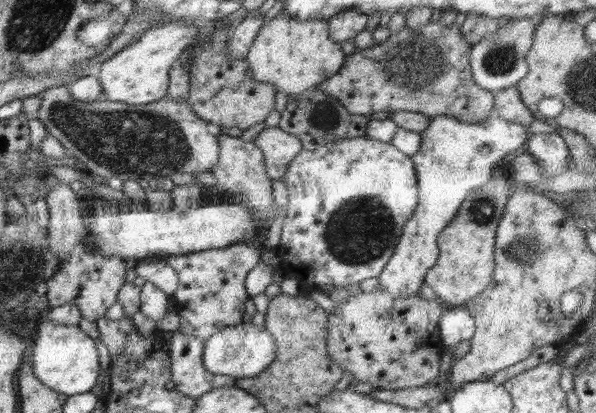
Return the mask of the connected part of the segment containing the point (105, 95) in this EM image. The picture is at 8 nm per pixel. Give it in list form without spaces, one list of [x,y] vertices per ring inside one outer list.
[[[181,19],[148,29],[136,43],[103,62],[97,77],[102,87],[98,100],[142,105],[167,98],[169,68],[179,60],[184,49],[195,44],[202,31],[194,26],[186,26]]]

